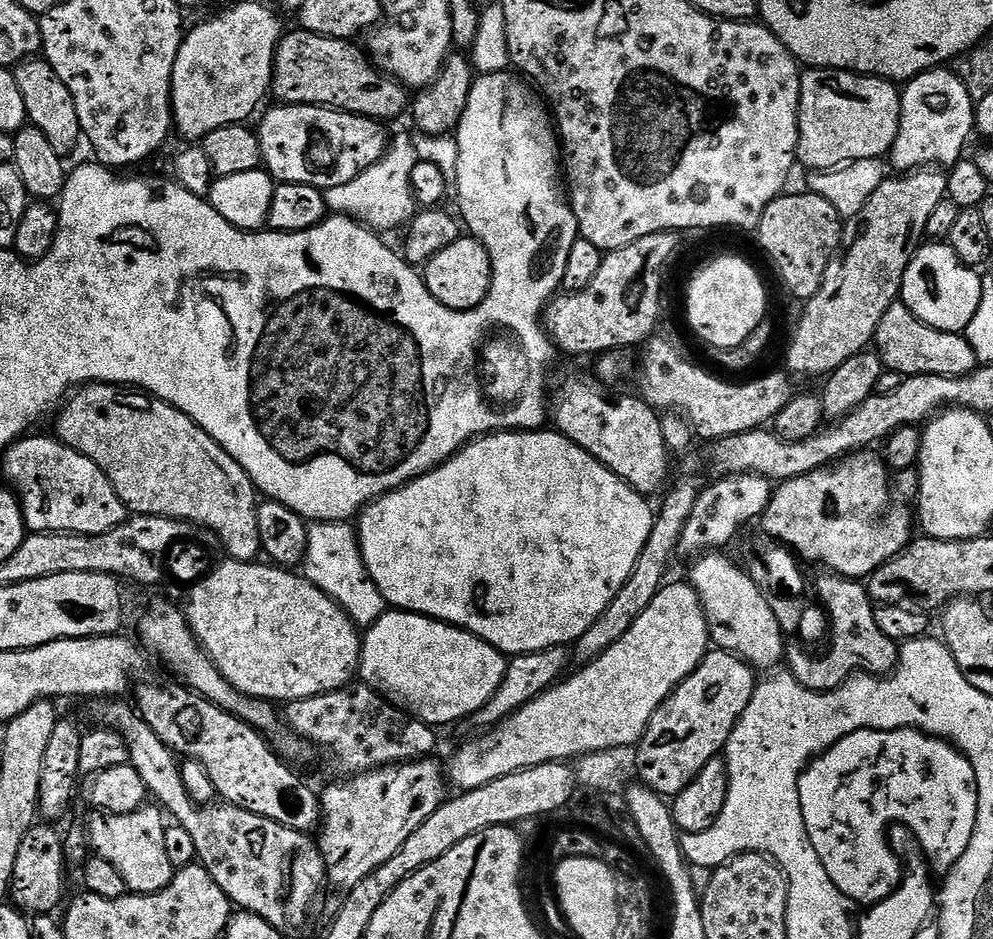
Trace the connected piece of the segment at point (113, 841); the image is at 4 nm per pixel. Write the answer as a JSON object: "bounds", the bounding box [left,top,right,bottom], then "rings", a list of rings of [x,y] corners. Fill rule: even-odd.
{"bounds":[86,806,174,896],"rings":[[[145,806],[130,814],[100,812],[86,827],[91,851],[118,869],[129,893],[145,896],[170,886],[174,869],[166,855],[166,820],[159,807]]]}

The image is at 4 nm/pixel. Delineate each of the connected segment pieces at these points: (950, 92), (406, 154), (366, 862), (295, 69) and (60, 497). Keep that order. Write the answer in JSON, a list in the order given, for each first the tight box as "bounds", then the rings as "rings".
[{"bounds":[890,66,976,174],"rings":[[[941,66],[915,76],[900,94],[900,125],[890,161],[903,174],[929,166],[952,166],[965,155],[964,143],[976,127],[976,104],[951,67]]]},{"bounds":[326,135,418,234],"rings":[[[393,135],[383,158],[374,162],[370,170],[362,170],[358,178],[342,182],[342,186],[327,189],[326,199],[329,209],[341,216],[352,217],[377,234],[392,232],[395,228],[403,229],[418,211],[410,186],[410,174],[414,174],[417,161],[415,144],[416,141],[412,136]]]},{"bounds":[318,758,446,894],"rings":[[[425,758],[375,768],[341,781],[319,793],[322,823],[318,847],[324,855],[327,883],[346,894],[362,878],[378,870],[386,858],[394,858],[398,846],[444,804],[446,772],[436,758]]]},{"bounds":[271,30,410,122],"rings":[[[303,30],[285,31],[276,48],[276,57],[272,63],[271,95],[281,104],[317,104],[320,108],[331,108],[353,112],[356,116],[365,116],[371,120],[389,122],[405,115],[410,104],[410,92],[400,81],[386,72],[381,72],[372,63],[363,47],[355,48],[355,43],[347,40],[335,40]]]},{"bounds":[2,434,130,536],"rings":[[[28,434],[2,453],[4,476],[20,498],[24,526],[33,532],[73,532],[97,536],[114,530],[130,513],[114,490],[110,478],[86,454],[48,436]]]}]

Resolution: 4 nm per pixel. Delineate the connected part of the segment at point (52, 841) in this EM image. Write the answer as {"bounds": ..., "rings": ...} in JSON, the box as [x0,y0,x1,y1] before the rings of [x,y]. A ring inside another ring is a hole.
{"bounds":[10,822,66,917],"rings":[[[37,822],[22,838],[22,847],[18,849],[18,862],[14,862],[14,878],[12,879],[12,891],[10,900],[19,911],[25,914],[31,914],[33,917],[46,916],[55,913],[56,907],[64,900],[64,868],[66,861],[64,859],[64,842],[61,833],[56,833],[51,823]]]}

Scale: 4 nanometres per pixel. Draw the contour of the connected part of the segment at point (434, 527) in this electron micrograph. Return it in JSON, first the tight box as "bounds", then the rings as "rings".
{"bounds":[358,430,654,657],"rings":[[[557,430],[493,432],[465,444],[445,464],[431,468],[425,476],[388,492],[379,500],[373,500],[358,517],[360,553],[364,556],[364,565],[374,586],[382,590],[385,605],[401,612],[431,616],[443,624],[453,624],[456,628],[473,632],[480,640],[509,657],[524,656],[528,652],[545,652],[548,648],[575,645],[576,640],[582,638],[594,622],[598,622],[598,614],[614,602],[614,594],[626,586],[626,578],[630,578],[634,562],[638,562],[642,546],[646,546],[646,538],[650,538],[654,508],[644,500],[647,499],[635,492],[625,480],[618,478],[609,468],[602,466],[602,462],[586,454],[586,450]]]}

